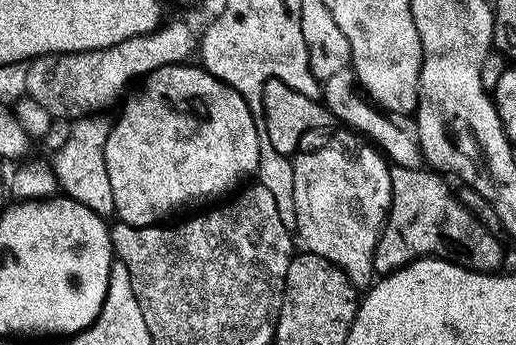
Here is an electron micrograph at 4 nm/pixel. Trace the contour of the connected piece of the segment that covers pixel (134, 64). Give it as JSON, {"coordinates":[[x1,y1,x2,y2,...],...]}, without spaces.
{"coordinates":[[177,20,174,24,162,23,154,32,132,36,110,48,70,55,66,59,69,61,65,64,65,80,57,80,58,57,46,56,43,60,44,84,34,99,55,118,80,118,101,114,109,110,105,108,111,107,117,99,120,101,130,91,128,88,132,80,140,81,168,64,184,64,190,59,192,52,194,55,195,32,193,36,192,30,183,21]]}

